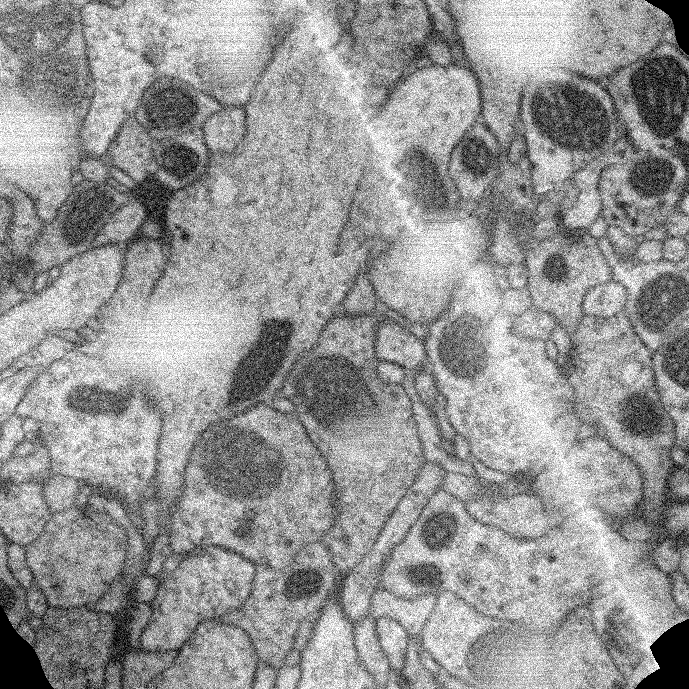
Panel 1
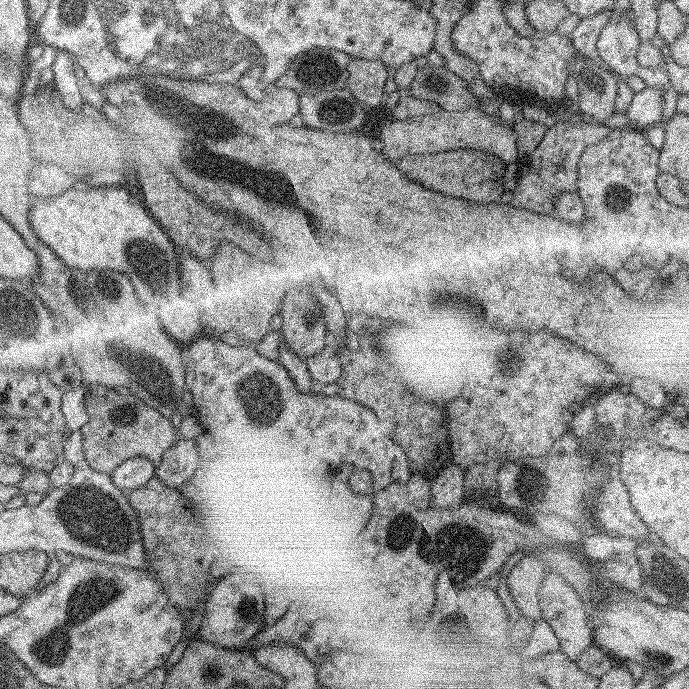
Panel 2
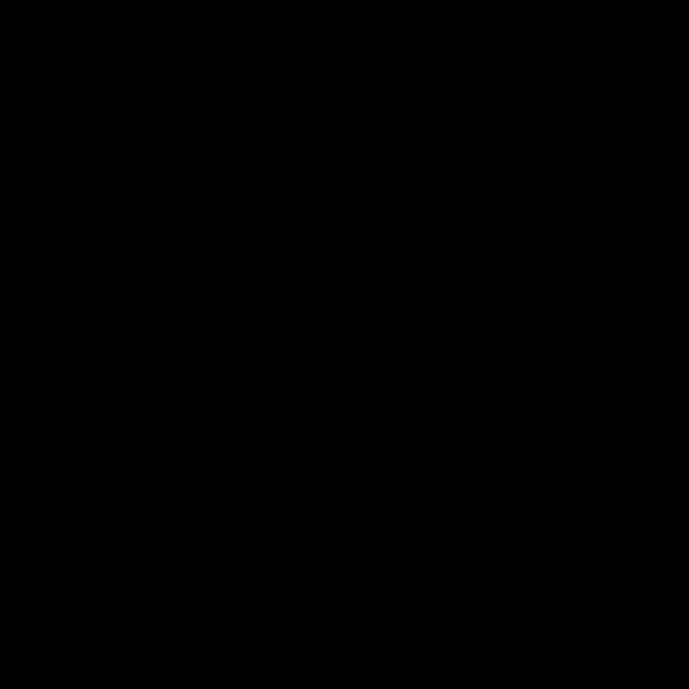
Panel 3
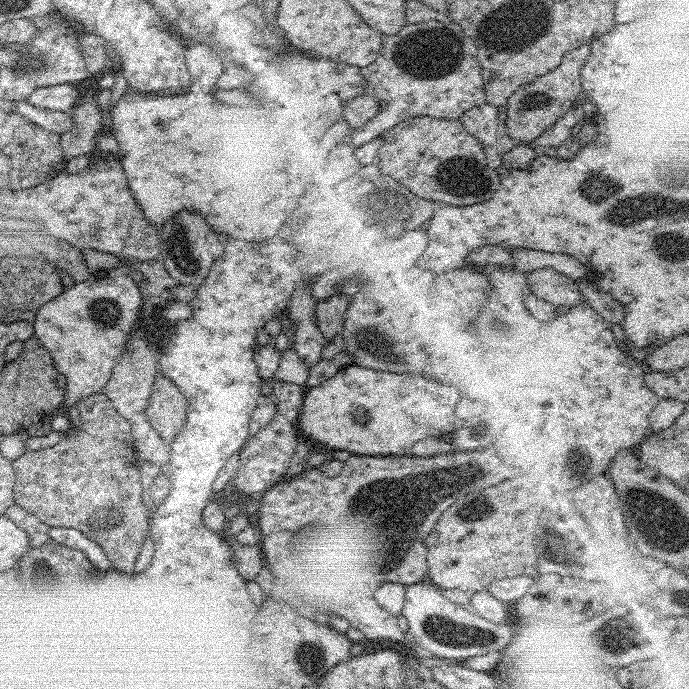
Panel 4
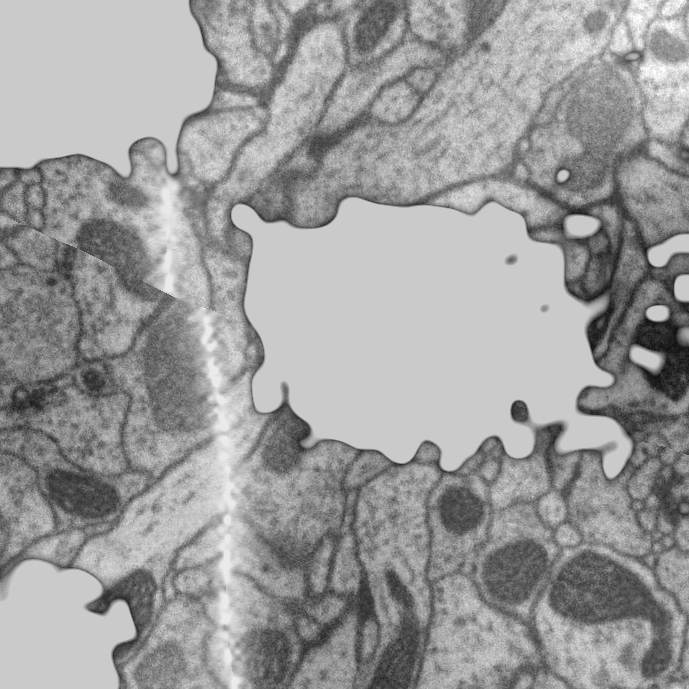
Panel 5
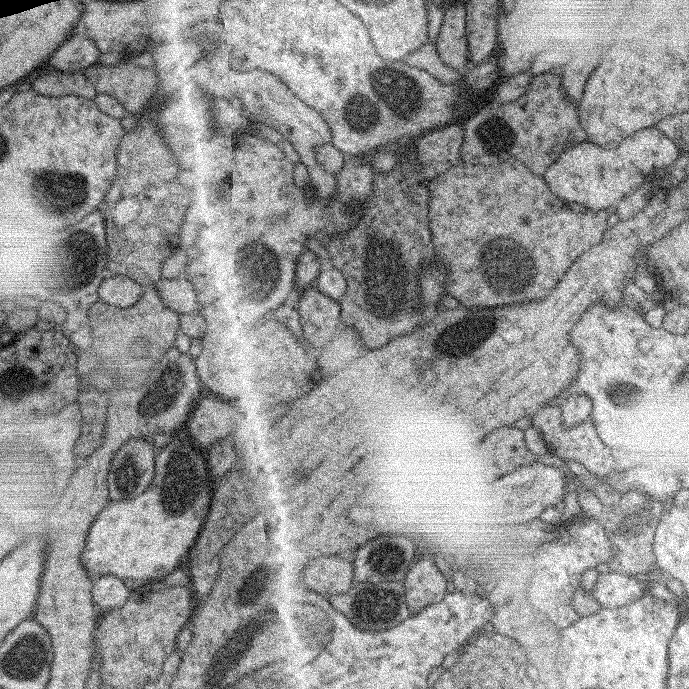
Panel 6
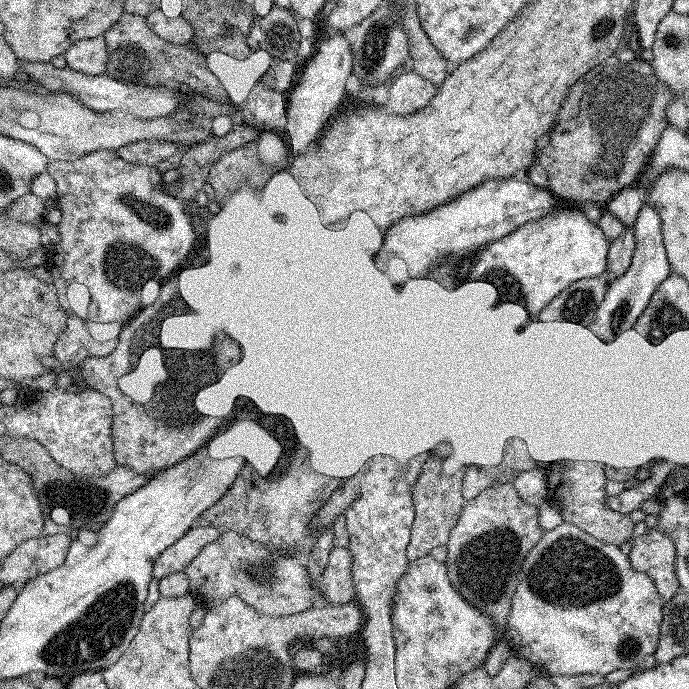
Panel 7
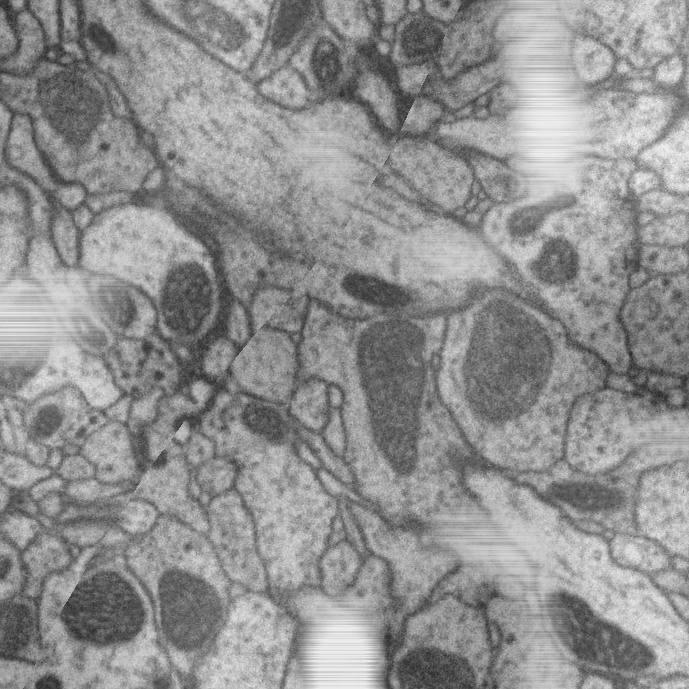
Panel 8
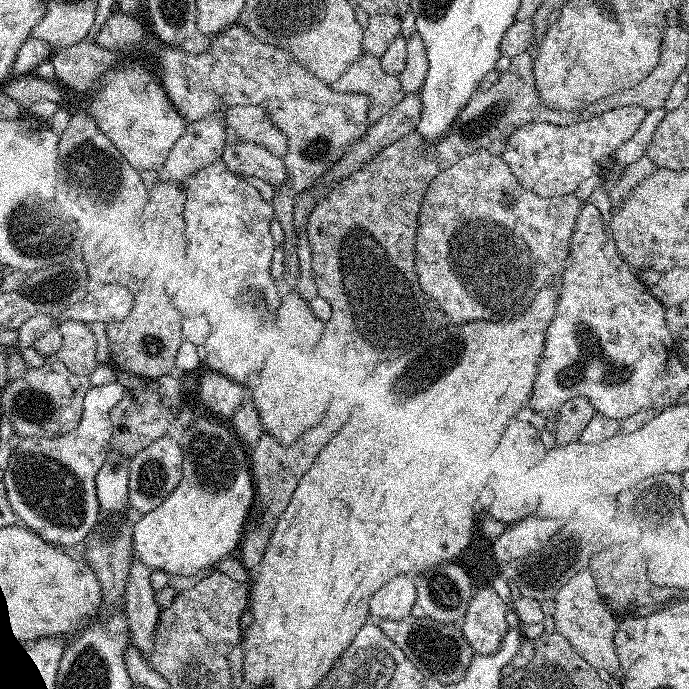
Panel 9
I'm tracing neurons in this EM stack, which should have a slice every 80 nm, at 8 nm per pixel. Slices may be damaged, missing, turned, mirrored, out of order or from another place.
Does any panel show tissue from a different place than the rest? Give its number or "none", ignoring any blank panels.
4

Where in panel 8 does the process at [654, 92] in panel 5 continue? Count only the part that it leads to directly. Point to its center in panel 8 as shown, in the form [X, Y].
[32, 39]

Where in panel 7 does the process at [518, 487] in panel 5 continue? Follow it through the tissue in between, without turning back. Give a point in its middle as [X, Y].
[508, 448]

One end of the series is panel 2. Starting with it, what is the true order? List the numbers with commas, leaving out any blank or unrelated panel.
2, 6, 1, 9, 8, 7, 5

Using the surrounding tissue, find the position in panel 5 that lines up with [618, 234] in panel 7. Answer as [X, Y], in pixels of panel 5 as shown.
[604, 236]

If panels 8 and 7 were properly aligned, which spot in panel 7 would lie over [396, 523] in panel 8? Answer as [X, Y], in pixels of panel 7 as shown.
[285, 523]

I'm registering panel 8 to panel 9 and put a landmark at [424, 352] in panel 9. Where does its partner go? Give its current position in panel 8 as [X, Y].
[406, 312]

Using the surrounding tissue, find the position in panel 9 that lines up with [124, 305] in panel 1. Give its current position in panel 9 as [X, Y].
[514, 457]

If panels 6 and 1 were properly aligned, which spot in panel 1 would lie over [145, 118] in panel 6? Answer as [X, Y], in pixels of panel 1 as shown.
[655, 466]

